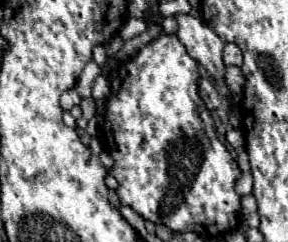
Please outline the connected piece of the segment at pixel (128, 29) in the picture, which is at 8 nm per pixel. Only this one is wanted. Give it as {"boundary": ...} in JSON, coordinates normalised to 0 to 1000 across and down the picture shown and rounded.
{"boundary":[[[441,70],[441,79],[434,79],[434,95],[427,95],[427,112],[420,112],[420,128],[413,128],[413,153],[441,169],[441,161],[462,161],[462,153],[490,145],[503,120],[510,120],[510,112],[503,112],[503,95],[497,95],[490,79]]]}

